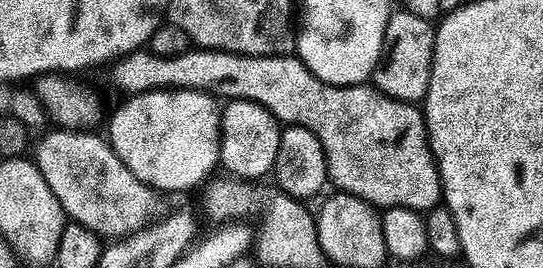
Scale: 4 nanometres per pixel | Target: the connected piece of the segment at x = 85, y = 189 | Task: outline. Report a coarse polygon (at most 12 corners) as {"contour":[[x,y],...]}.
{"contour":[[97,132],[40,135],[66,215],[105,240],[143,229],[154,191]]}

